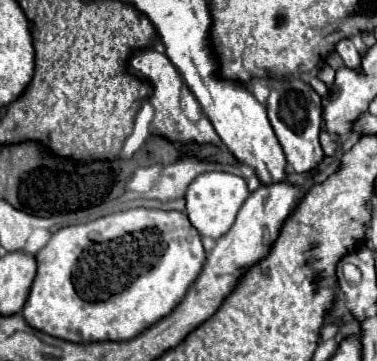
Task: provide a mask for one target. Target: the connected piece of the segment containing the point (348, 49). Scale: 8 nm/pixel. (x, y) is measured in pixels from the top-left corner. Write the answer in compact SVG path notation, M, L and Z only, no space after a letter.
M351 39L339 41L337 47L335 47L335 51L341 55L341 59L343 59L343 63L345 63L347 67L359 69L359 51L355 49L355 45L353 45Z

